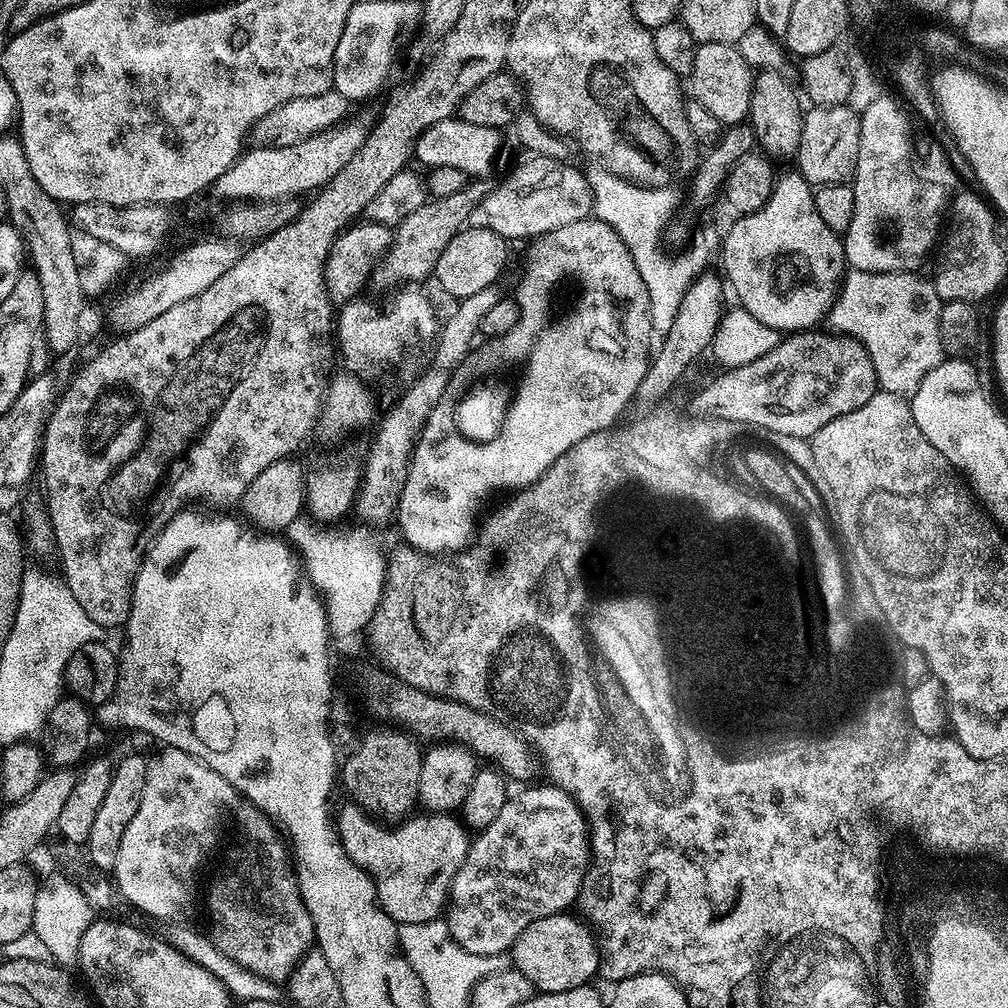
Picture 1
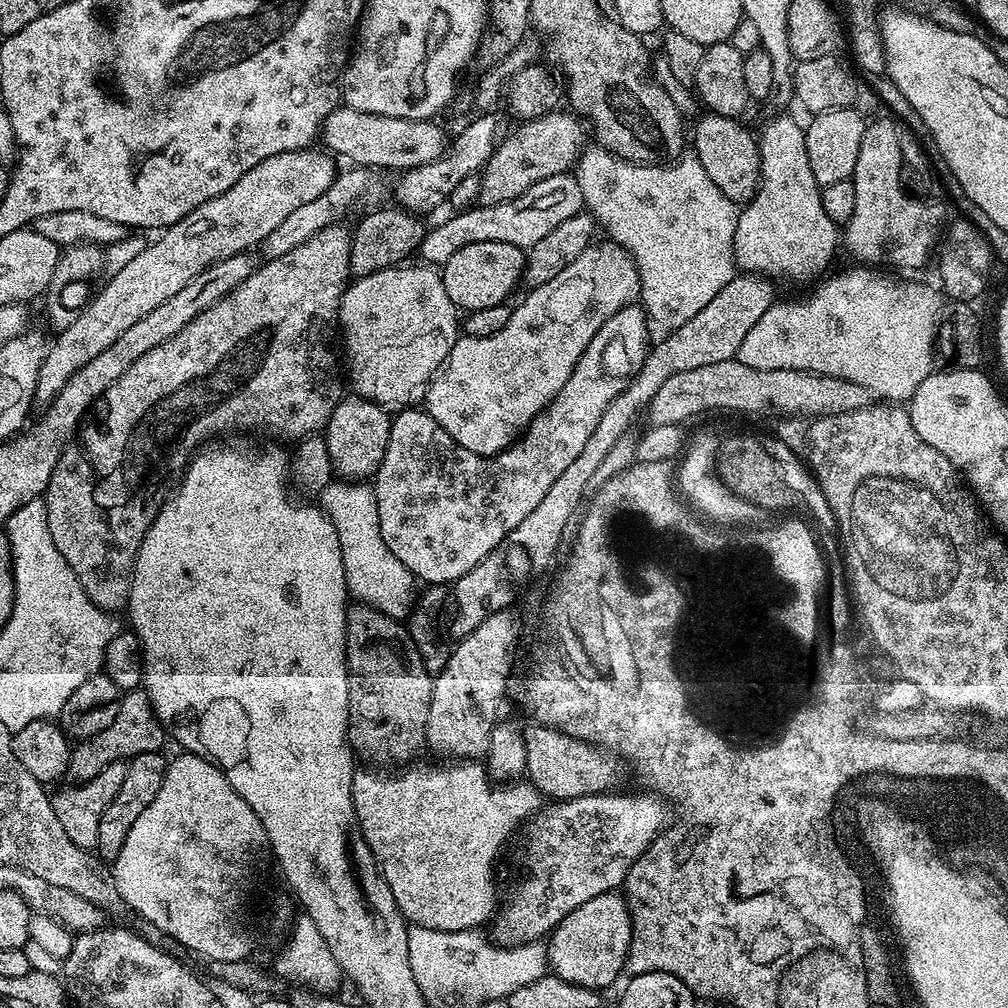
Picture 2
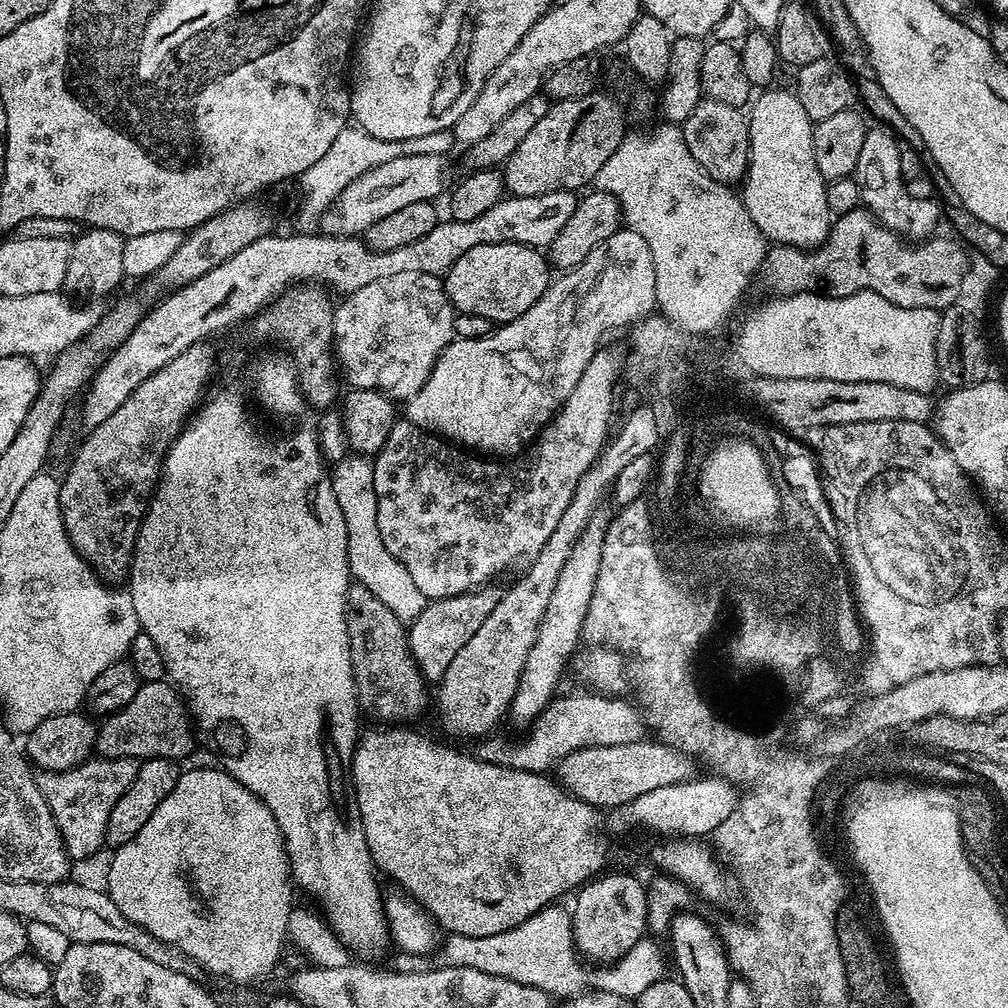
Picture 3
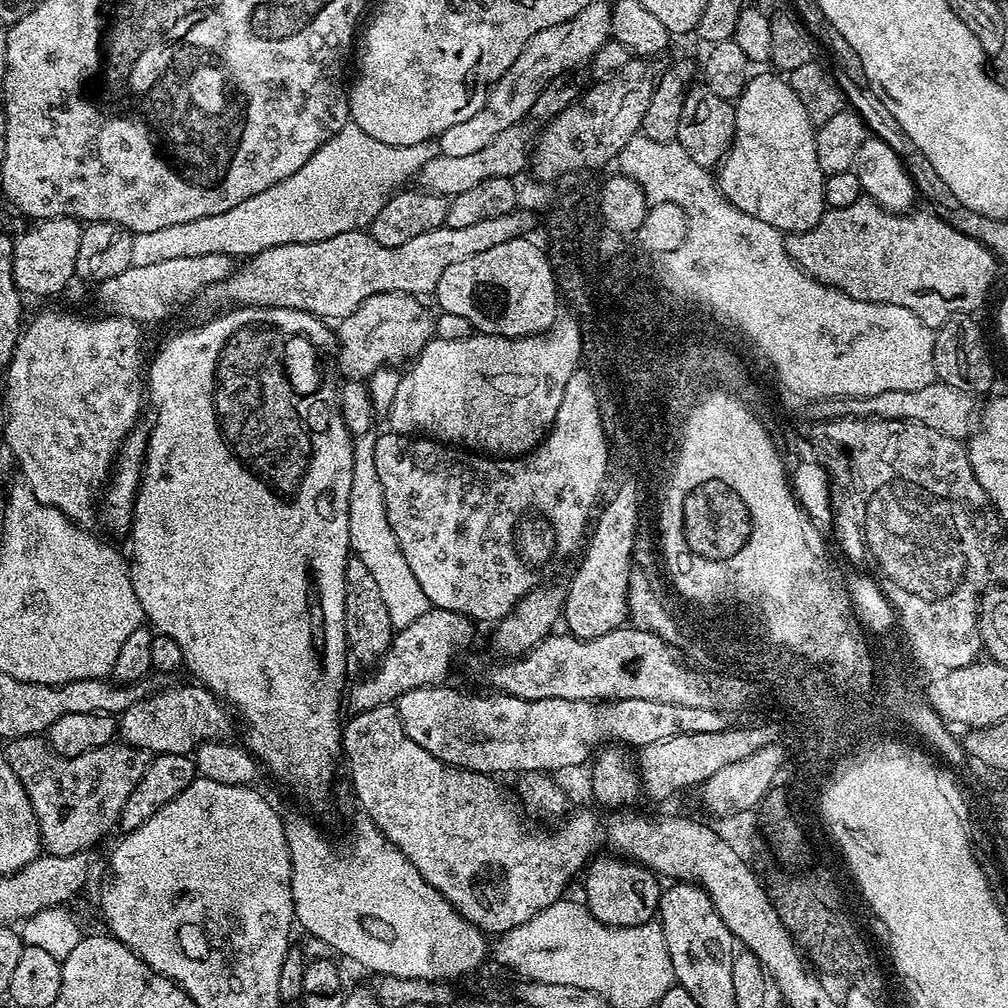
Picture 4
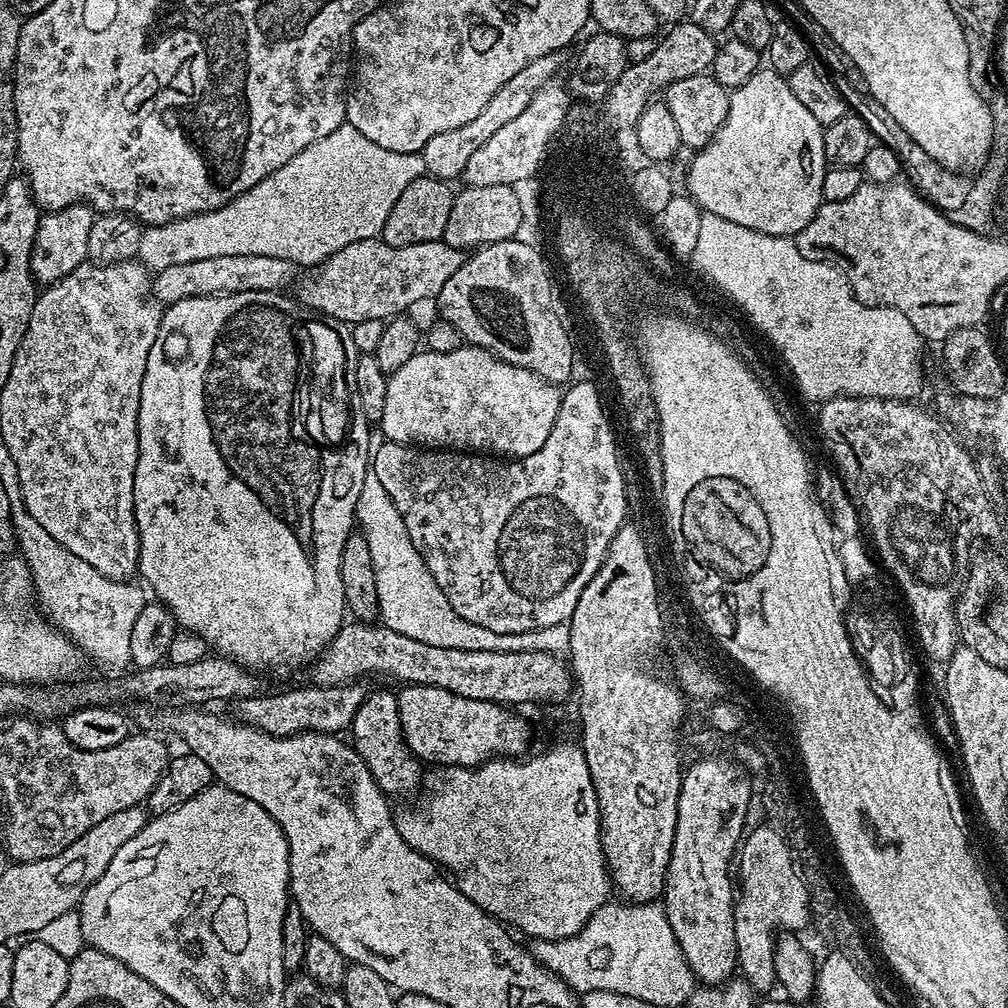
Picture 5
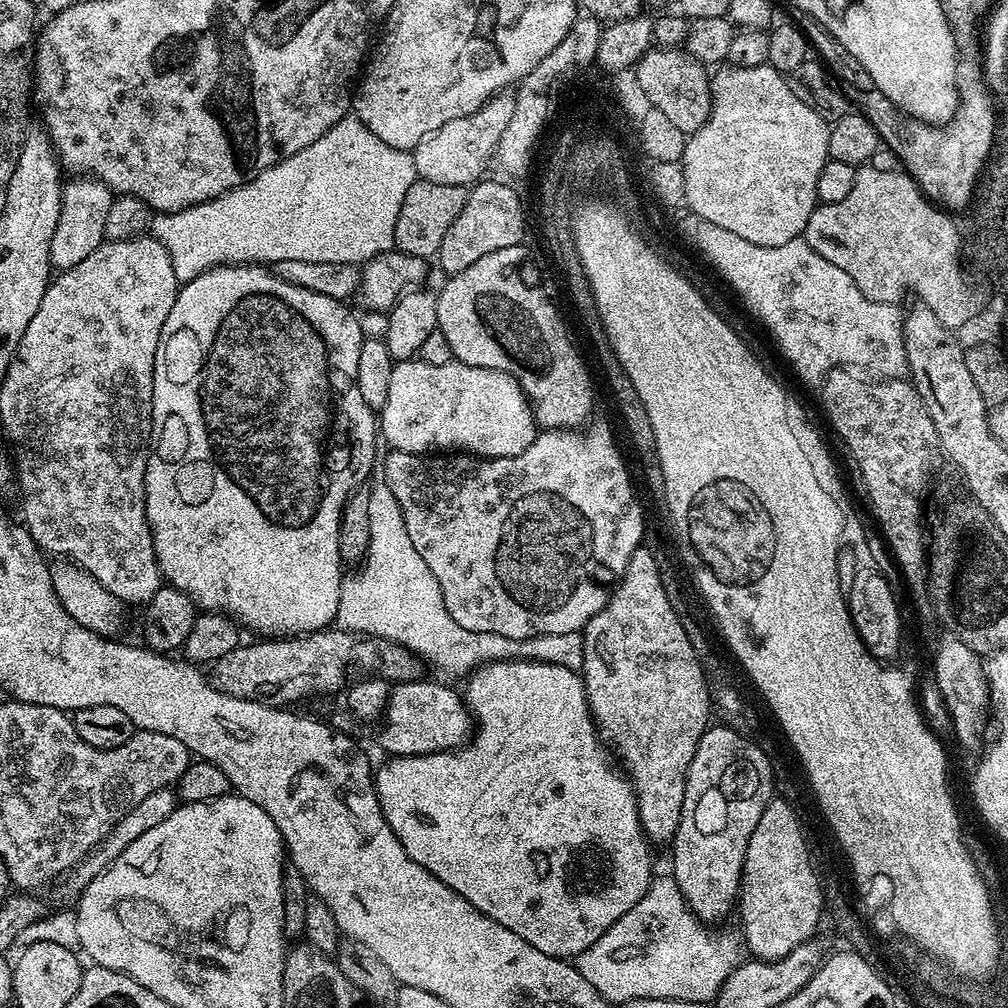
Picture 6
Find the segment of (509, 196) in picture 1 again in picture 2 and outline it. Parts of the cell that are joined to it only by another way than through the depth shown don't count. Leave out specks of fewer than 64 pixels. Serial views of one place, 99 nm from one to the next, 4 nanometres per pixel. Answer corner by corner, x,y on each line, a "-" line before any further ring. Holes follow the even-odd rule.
568,172
558,173
557,176
546,178
536,185
530,186
520,197
500,205
473,206
457,211
456,216
441,222
437,228
429,227
420,244
419,259
428,266
442,266
462,246
474,246
474,242
506,242
519,248
529,250
536,242
550,234
556,226
574,218
582,212
584,199
582,190
578,190
575,175

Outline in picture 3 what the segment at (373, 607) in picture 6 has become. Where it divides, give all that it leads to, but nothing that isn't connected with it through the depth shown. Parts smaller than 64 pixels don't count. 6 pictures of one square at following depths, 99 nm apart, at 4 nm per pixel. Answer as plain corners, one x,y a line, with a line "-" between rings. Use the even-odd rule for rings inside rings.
347,454
330,468
334,494
342,514
346,518
346,538
348,539
348,571
357,584
366,586
376,597
390,606
400,620
411,622
422,614
426,598
418,590
414,578
406,571
406,566
398,562
386,550
382,543
382,534
378,534
378,494
374,494
374,466
367,455

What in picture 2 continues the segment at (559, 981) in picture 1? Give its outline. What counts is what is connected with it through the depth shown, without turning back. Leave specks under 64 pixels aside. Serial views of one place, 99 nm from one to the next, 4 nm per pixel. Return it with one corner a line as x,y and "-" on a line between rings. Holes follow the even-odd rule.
615,891
602,894
600,897
591,898
588,902
571,910
546,940
549,969
566,982
574,986
582,986
593,990
605,990
620,976
620,971
625,971
628,962
628,951
632,941
632,915
628,912
628,902
623,895

